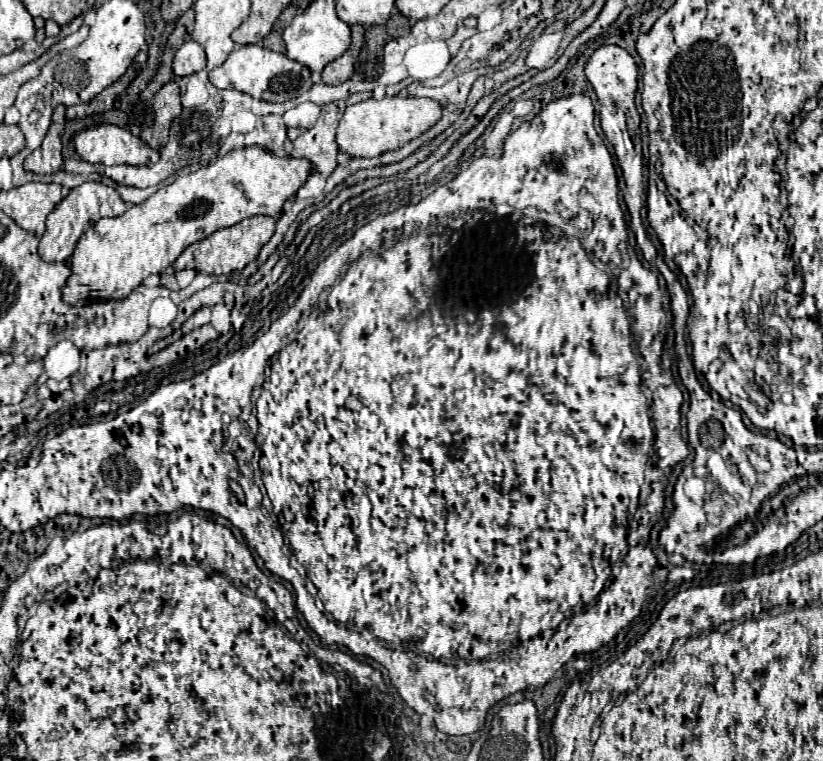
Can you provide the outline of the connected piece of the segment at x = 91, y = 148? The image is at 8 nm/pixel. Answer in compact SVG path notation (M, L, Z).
M98 125L98 127L90 127L84 129L82 133L76 135L74 139L76 143L76 151L78 155L88 161L88 163L104 163L104 165L118 165L118 163L126 163L126 165L154 165L160 159L160 153L148 145L144 145L144 141L140 141L140 137L132 135L130 131L118 127L118 125Z

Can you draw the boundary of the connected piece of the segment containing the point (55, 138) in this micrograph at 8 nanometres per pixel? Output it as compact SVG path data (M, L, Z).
M58 105L52 115L52 125L44 137L40 151L32 153L24 161L24 169L32 173L56 173L62 169L62 133L64 133L64 105Z

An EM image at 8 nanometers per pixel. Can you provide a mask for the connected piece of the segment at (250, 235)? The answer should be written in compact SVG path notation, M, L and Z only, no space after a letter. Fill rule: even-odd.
M256 215L250 219L244 219L232 227L226 229L218 229L216 233L212 233L210 237L192 243L190 247L186 247L186 251L174 261L174 269L194 269L198 273L210 273L210 275L230 275L236 269L244 269L248 263L252 263L260 249L270 241L270 237L274 235L276 229L276 219L274 217L266 217L266 215Z

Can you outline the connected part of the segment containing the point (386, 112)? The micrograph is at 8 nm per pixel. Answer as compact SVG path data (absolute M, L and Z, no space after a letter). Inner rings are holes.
M384 97L380 101L366 99L356 105L346 107L336 141L340 151L348 153L350 157L378 157L380 153L400 149L408 141L426 133L436 121L442 117L442 105L434 99L418 99L418 97Z

